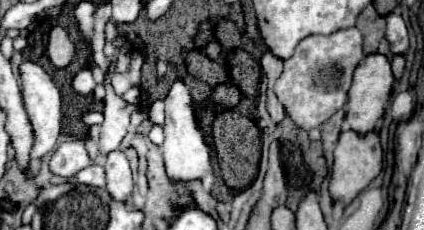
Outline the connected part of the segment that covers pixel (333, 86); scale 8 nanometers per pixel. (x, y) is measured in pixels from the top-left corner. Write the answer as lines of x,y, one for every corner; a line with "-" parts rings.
356,27
342,29
332,35
310,35
302,39
294,55
284,61
284,71
274,85
274,93
284,105
288,117
304,131
310,131
320,127
338,109
344,107
352,73
362,59
362,33

